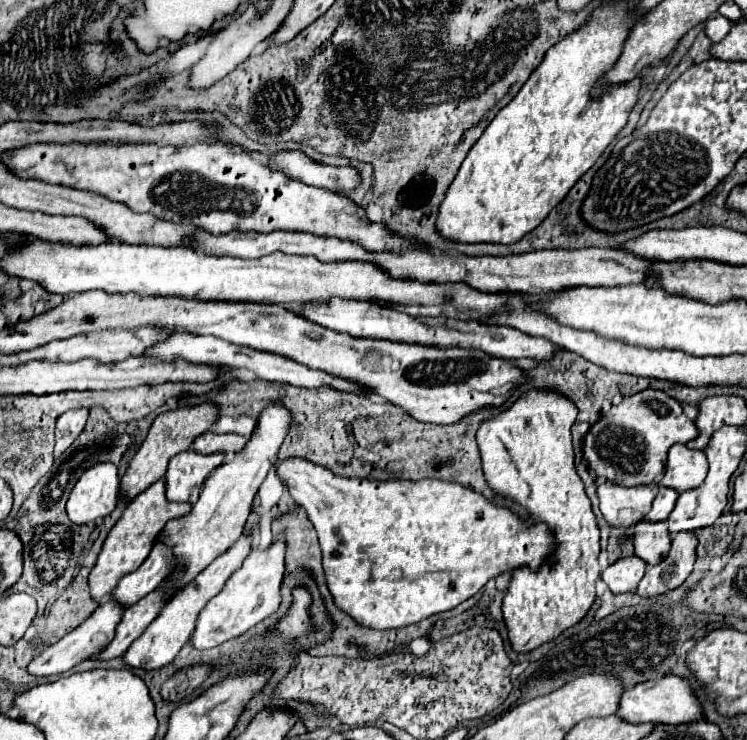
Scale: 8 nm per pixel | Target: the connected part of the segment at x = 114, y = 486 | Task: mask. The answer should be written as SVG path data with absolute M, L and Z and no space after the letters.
M110 462L88 468L70 492L66 502L68 518L74 524L100 522L108 516L120 498L118 468Z

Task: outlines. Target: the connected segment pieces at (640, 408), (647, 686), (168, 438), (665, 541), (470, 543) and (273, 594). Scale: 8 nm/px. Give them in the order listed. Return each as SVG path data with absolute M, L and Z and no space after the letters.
M644 390L612 406L610 416L600 418L584 442L584 458L596 476L620 486L658 484L664 474L666 452L676 442L688 442L698 436L696 424L684 416L678 400L662 390Z
M666 674L662 678L648 680L648 682L636 684L634 688L624 690L616 714L620 718L624 718L624 722L634 722L634 724L642 724L642 722L680 724L680 722L692 722L692 720L702 718L700 704L696 700L696 696L692 694L688 682L680 676L674 676L674 674Z
M210 400L204 404L198 404L198 406L178 406L176 410L168 410L168 412L158 414L148 430L144 444L140 446L140 450L132 458L128 472L122 476L122 486L124 486L122 496L126 500L132 500L142 490L146 490L150 484L160 480L168 468L168 460L172 456L188 450L200 434L210 430L210 426L218 420L218 416L220 416L220 406L216 402L210 402Z
M666 520L662 522L638 522L634 524L634 554L648 564L658 564L670 550L670 532L666 530Z
M304 458L278 462L276 474L288 486L296 504L306 508L318 532L322 564L336 606L362 626L386 630L416 624L432 614L456 608L500 572L510 572L518 566L538 568L554 552L554 536L546 524L530 524L454 482L430 478L418 482L340 478Z
M284 532L278 534L278 538L266 550L260 550L260 548L252 550L250 556L244 560L242 568L236 570L226 580L222 592L216 594L200 612L196 630L192 632L190 642L200 650L214 648L234 636L244 634L246 630L256 626L260 620L274 614L276 608L280 606L280 582L284 576L284 556L286 556Z

